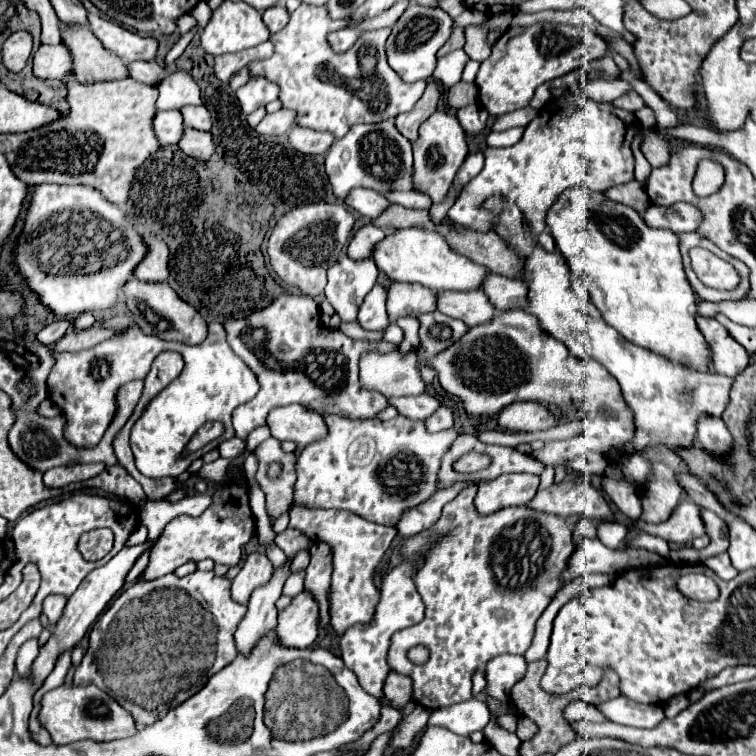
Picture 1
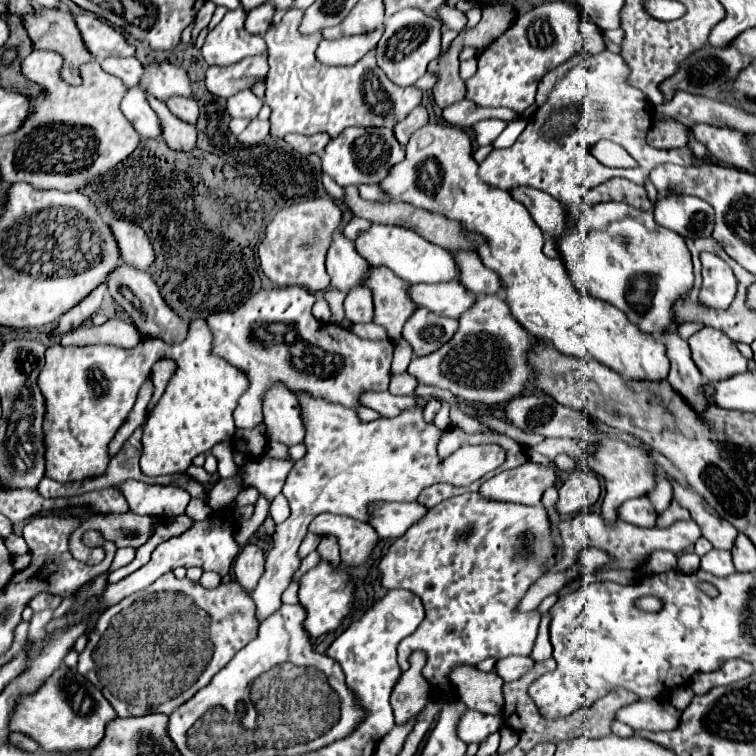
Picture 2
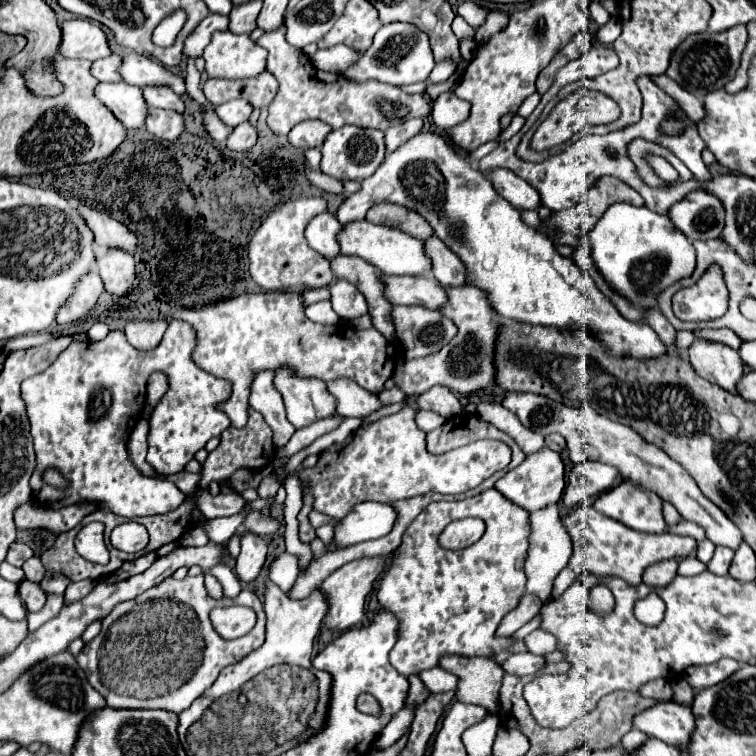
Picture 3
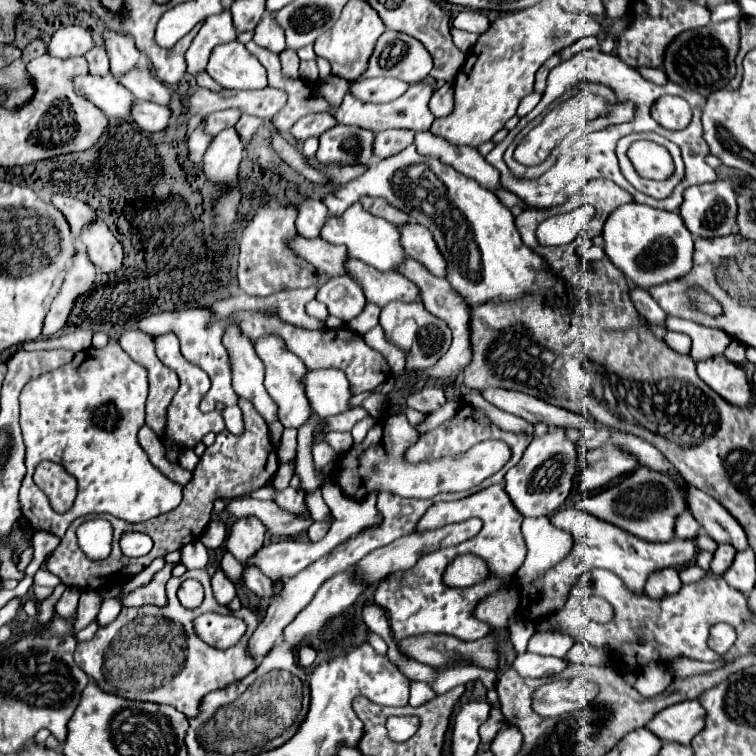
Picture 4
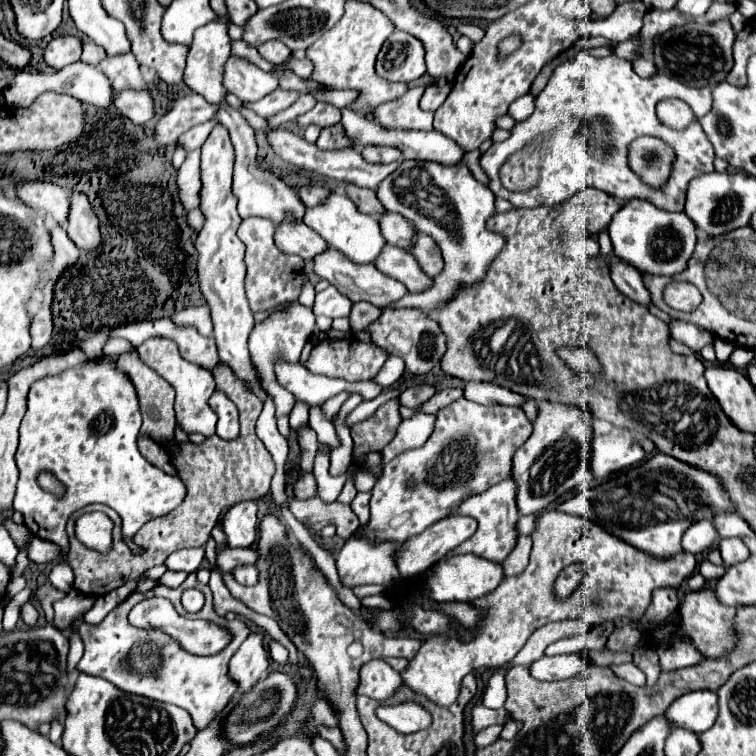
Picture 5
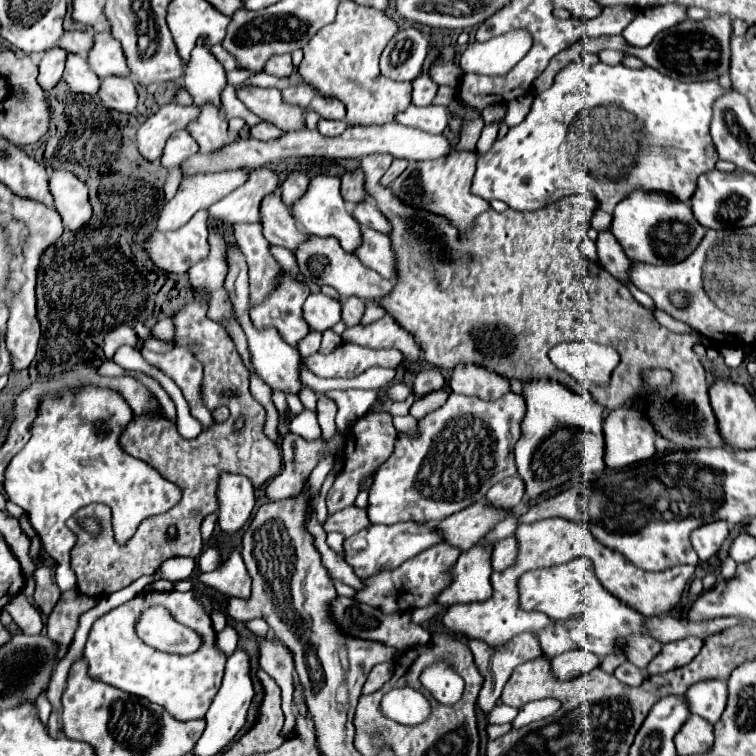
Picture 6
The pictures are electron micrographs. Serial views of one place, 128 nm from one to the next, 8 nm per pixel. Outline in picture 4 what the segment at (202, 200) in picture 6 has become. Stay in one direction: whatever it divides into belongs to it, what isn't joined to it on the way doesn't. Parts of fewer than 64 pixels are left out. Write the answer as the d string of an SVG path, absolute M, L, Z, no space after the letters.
M202 118L200 126L188 138L188 148L190 148L190 160L192 162L200 162L202 160L202 140L212 140L214 138L214 136L204 132L204 126L206 124L204 124L204 118Z

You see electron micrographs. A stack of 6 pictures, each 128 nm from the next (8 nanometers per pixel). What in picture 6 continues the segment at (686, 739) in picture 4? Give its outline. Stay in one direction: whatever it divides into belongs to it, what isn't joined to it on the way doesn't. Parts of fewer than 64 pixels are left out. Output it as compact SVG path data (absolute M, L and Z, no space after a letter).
M706 680L706 682L694 684L684 694L688 710L708 720L710 724L718 722L720 714L726 708L726 698L728 698L728 690L726 690L726 682L722 680Z

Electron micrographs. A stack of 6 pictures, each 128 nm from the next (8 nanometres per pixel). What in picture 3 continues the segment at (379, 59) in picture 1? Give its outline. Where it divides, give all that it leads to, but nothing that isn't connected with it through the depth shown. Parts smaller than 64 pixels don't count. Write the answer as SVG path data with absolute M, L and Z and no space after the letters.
M282 24L258 40L258 44L268 50L266 68L278 80L278 94L268 106L268 126L274 134L286 136L294 124L304 120L322 120L332 130L338 130L346 124L388 130L390 126L402 124L410 118L426 118L430 114L430 106L422 94L406 94L398 86L390 86L378 80L356 82L336 72L318 72L304 50L288 44L284 34L286 26Z

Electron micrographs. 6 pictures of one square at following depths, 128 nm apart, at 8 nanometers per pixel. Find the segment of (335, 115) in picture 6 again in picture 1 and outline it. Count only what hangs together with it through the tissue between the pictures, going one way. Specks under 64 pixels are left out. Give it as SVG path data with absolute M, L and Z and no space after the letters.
M304 126L290 130L290 144L302 154L326 154L332 142L334 136L330 132L316 132Z

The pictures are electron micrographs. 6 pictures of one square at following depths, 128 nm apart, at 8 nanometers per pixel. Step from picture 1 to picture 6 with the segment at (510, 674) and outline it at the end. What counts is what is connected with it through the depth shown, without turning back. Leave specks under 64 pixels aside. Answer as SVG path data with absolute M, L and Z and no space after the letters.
M570 650L552 658L550 670L556 680L572 680L576 676L592 672L594 668L598 668L598 664L600 664L600 658L594 654L584 650Z

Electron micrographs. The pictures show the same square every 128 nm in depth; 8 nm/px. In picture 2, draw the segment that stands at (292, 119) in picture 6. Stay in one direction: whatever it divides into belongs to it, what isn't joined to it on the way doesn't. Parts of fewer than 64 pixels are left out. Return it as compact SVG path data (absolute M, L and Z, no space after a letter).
M242 6L236 10L228 10L222 22L208 32L206 42L200 48L208 64L228 66L236 60L242 60L244 56L256 56L260 52L266 52L264 38L260 34L250 34L244 28L246 14L248 12Z

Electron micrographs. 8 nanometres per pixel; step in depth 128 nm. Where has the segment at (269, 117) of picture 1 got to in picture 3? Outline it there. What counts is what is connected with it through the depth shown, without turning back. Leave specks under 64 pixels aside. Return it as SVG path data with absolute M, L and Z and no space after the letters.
M244 122L240 126L236 126L236 130L230 134L226 146L230 150L250 150L258 140L258 130L250 124L250 122Z

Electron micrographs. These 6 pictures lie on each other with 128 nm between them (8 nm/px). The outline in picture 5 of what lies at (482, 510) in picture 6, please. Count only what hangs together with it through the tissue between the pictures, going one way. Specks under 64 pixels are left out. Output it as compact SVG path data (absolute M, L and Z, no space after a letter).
M452 514L452 516L446 516L444 520L432 524L430 528L426 528L422 534L418 536L412 536L408 538L406 542L400 544L400 548L396 548L396 554L394 554L394 560L396 560L396 568L400 572L400 576L418 576L420 572L424 572L428 566L436 564L440 558L444 558L446 552L450 552L452 548L456 548L458 544L462 544L464 540L468 540L474 532L476 532L476 520L474 518L466 518L466 516L460 516L460 514Z

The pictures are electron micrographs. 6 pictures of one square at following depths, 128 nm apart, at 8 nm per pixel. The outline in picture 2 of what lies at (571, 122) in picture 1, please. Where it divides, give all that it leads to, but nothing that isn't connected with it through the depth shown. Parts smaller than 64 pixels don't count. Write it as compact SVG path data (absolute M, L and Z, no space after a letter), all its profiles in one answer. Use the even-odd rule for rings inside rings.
M604 50L596 56L590 56L576 64L550 92L546 104L536 110L534 118L528 122L520 138L504 150L492 150L486 160L478 168L480 180L492 188L500 190L514 190L518 186L530 186L538 188L556 200L564 200L570 210L580 208L580 200L590 188L596 188L598 184L620 176L628 178L636 184L644 184L648 178L648 172L658 166L660 162L680 162L684 166L694 164L694 154L688 146L676 148L676 150L658 150L646 144L644 136L652 122L652 104L648 104L648 98L638 90L632 88L626 82L628 76L628 64L622 60L622 56L612 54L610 50ZM567 106L578 106L579 112L586 109L593 116L586 116L586 124L576 125L573 130L552 136L550 140L544 136L542 127L553 112ZM598 140L614 140L620 146L626 146L626 152L638 160L638 168L608 168L602 166L592 156L592 146Z

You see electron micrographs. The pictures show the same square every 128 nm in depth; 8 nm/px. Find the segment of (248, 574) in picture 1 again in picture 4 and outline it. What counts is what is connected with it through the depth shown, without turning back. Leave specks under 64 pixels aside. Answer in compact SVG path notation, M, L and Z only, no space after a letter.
M236 520L226 540L226 546L242 564L246 564L264 546L264 534L266 532L260 520Z

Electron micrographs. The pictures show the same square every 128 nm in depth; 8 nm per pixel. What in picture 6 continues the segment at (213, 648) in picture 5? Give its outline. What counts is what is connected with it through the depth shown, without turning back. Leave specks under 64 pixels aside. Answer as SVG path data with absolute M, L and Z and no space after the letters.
M164 606L146 608L136 620L136 634L152 648L172 654L192 654L202 646L202 636L172 620L172 614Z

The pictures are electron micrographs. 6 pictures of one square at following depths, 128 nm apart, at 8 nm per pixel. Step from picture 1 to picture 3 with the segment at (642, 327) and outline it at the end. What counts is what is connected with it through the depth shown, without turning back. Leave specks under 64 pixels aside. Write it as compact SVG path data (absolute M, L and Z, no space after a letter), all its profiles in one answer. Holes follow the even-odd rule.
M496 170L496 172L490 172L488 176L490 176L496 192L500 196L504 196L514 208L538 210L542 206L542 200L540 200L540 194L536 192L536 188L532 188L528 182L524 182L516 174L512 174L508 170ZM624 202L612 204L594 228L586 232L586 240L600 276L616 294L624 296L630 304L644 312L656 308L656 298L662 290L692 276L696 268L696 252L692 242L684 238L680 230L672 228L668 216L656 214L646 206L638 208Z

